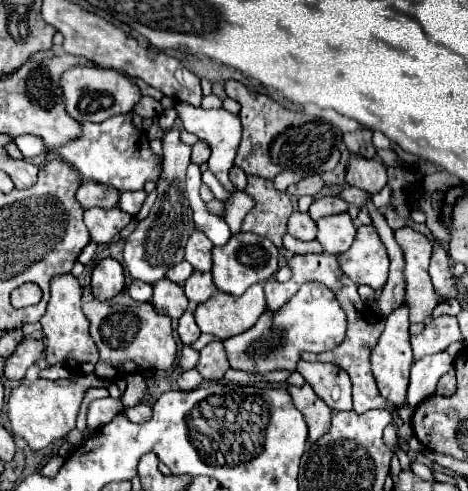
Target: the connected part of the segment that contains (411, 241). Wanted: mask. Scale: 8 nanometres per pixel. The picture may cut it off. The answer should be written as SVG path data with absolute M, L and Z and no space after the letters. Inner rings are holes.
M401 227L395 231L395 239L405 255L405 305L409 307L409 321L419 323L433 309L443 303L443 297L437 295L431 277L427 273L431 259L431 241L413 231L411 227Z

